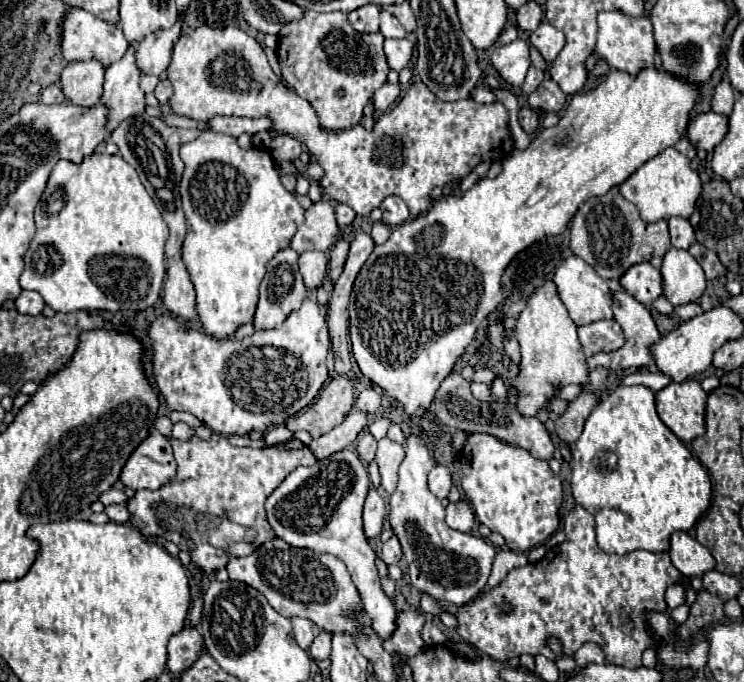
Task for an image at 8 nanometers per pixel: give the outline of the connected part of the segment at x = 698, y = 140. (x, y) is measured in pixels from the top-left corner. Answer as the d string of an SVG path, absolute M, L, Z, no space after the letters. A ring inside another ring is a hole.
M702 113L688 125L688 139L700 151L712 151L728 131L728 117L720 113Z

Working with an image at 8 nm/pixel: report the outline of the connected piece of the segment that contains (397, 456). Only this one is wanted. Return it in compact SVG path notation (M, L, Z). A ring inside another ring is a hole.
M388 437L378 441L378 451L376 451L376 463L380 469L380 477L382 477L382 487L386 493L392 493L396 489L396 471L400 461L404 459L404 449L402 445L390 441Z

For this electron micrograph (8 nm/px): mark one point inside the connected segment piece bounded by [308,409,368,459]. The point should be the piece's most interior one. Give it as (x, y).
(340, 437)

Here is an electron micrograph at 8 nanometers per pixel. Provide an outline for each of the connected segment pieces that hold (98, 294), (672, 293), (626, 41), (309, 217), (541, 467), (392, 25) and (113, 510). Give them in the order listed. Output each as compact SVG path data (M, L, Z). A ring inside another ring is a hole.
M94 153L80 165L58 161L36 205L34 221L36 235L24 255L20 287L36 289L54 311L144 311L160 297L166 275L164 245L168 239L168 225L144 189L136 169L120 155Z
M670 247L662 257L662 287L666 299L678 307L694 303L706 289L706 277L698 261L684 249Z
M600 11L598 13L596 53L598 57L606 59L610 67L636 75L642 67L648 67L654 63L654 51L656 51L654 29L652 29L652 21L646 15L630 17L622 11Z
M322 199L318 203L312 203L310 209L306 209L304 225L292 237L290 247L296 253L304 253L310 249L328 251L336 243L336 235L338 235L338 225L334 207L330 205L330 201Z
M474 433L468 435L464 449L460 451L460 485L464 489L464 497L474 509L474 515L480 523L484 523L490 531L500 533L506 539L508 549L512 551L528 551L548 539L560 525L558 509L562 505L562 481L546 461L532 457L526 449L504 443L492 435Z
M386 11L380 13L380 33L384 37L396 37L396 39L404 39L408 35L406 29L400 25L400 21Z
M108 505L104 513L114 521L114 523L128 523L130 513L126 511L126 505Z

